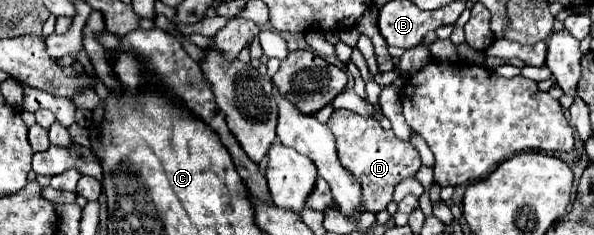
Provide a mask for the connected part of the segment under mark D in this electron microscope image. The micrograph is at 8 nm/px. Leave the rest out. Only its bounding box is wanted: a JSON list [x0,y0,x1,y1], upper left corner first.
[327,109,421,213]

